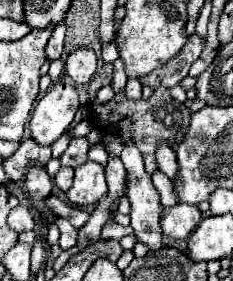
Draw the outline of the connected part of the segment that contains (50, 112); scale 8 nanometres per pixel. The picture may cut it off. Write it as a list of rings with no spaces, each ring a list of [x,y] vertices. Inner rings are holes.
[[[58,81],[36,103],[30,117],[32,139],[40,145],[52,145],[74,121],[80,107],[78,91],[74,85]]]

